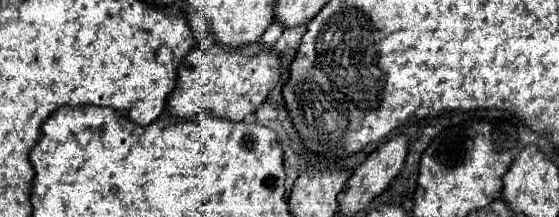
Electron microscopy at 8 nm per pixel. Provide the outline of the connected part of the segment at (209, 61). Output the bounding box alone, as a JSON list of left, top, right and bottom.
[167,42,279,122]

